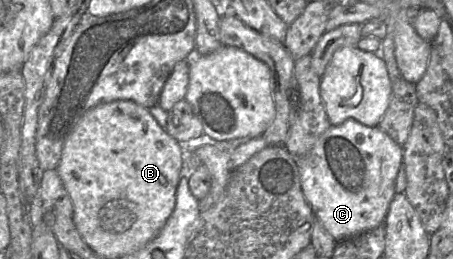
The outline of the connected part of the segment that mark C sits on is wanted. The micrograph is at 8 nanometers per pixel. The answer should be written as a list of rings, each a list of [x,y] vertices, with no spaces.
[[[354,119],[331,126],[304,156],[296,158],[303,195],[310,204],[315,219],[338,242],[373,230],[384,223],[390,203],[396,194],[395,183],[403,165],[403,149],[386,132],[368,127]]]

